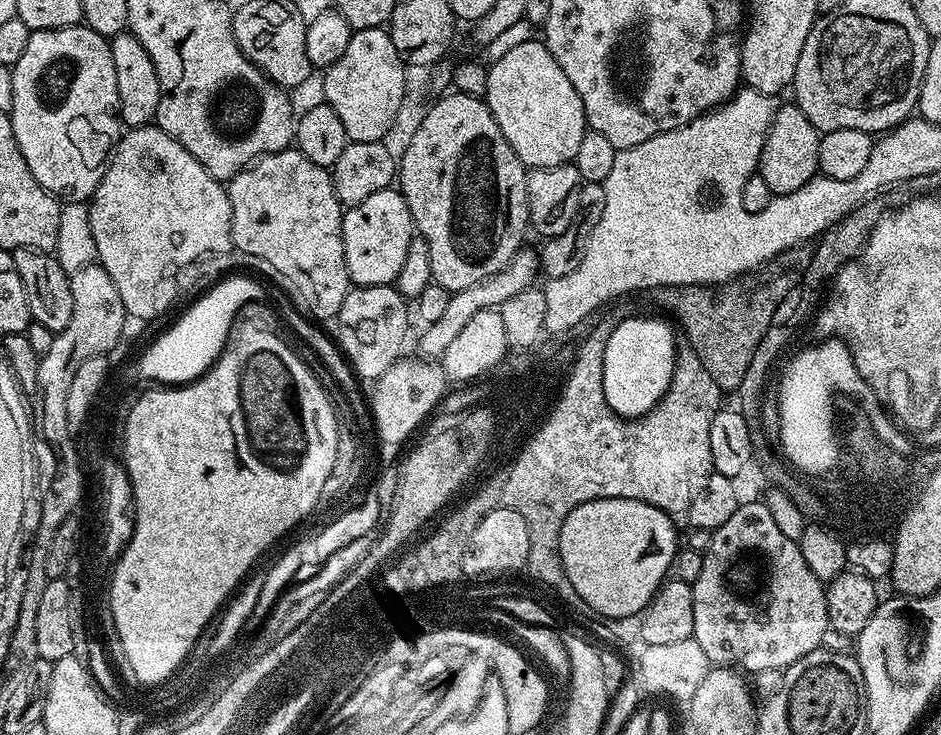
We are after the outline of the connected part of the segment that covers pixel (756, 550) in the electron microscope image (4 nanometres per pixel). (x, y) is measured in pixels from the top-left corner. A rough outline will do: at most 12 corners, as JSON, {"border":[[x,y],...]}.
{"border":[[766,504],[713,531],[692,584],[712,666],[786,669],[825,591]]}

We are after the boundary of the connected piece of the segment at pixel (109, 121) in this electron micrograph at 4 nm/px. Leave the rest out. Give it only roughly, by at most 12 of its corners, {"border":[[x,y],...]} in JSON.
{"border":[[33,31],[11,70],[30,174],[91,201],[122,135],[111,43]]}

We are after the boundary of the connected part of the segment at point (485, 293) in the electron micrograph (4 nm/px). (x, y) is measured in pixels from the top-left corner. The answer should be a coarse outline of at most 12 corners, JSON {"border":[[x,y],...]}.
{"border":[[521,250],[498,274],[451,293],[419,355],[443,356],[483,308],[499,309],[538,277],[537,253]]}

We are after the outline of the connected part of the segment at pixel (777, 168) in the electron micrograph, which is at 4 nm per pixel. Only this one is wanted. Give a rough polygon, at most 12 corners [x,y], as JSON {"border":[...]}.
{"border":[[781,103],[758,174],[773,197],[818,172],[821,133],[795,103]]}

